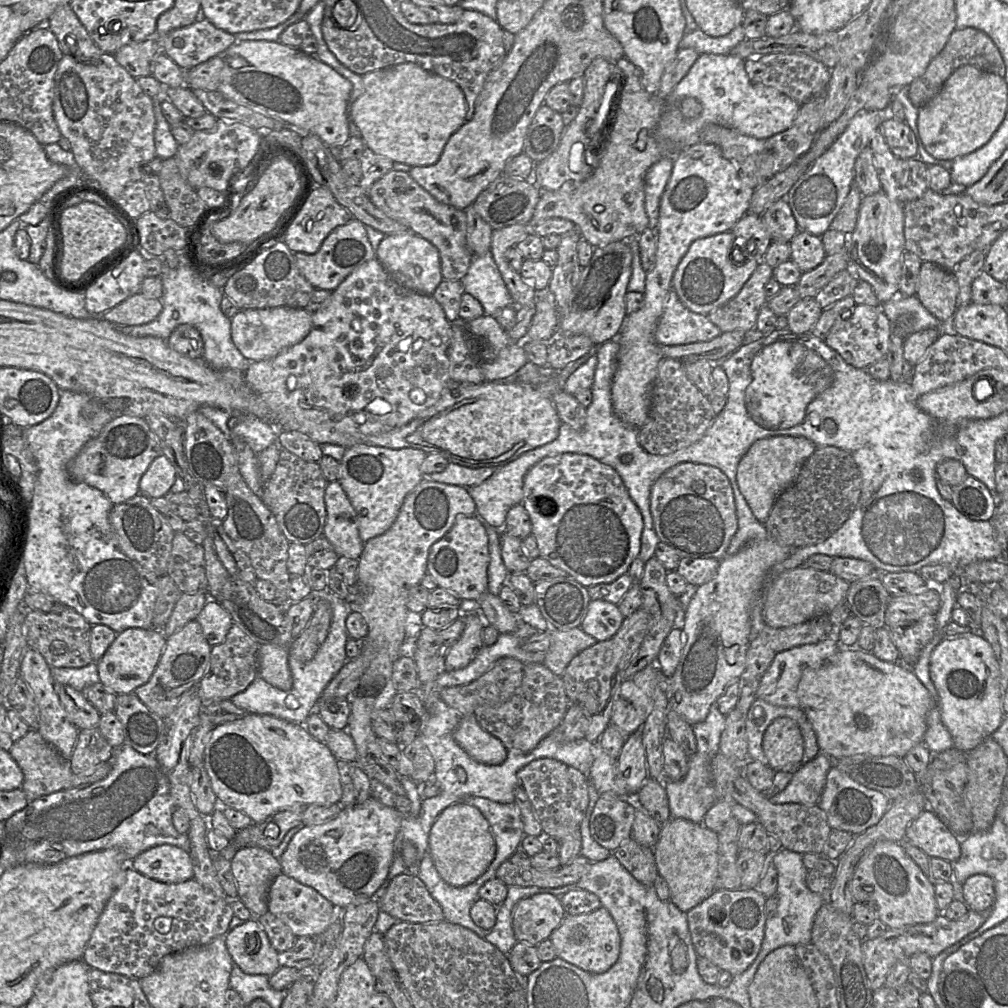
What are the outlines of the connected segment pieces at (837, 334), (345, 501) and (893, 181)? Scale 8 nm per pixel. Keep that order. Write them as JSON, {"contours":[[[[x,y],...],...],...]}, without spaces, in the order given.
{"contours":[[[[855,304],[847,312],[838,315],[824,341],[847,364],[858,369],[866,369],[886,357],[892,335],[892,325],[880,307]]],[[[339,481],[329,482],[325,491],[327,510],[323,535],[339,556],[359,560],[364,549],[358,515]]],[[[880,130],[875,133],[869,147],[882,191],[889,199],[906,204],[920,198],[929,189],[928,165],[918,157],[896,157]]]]}

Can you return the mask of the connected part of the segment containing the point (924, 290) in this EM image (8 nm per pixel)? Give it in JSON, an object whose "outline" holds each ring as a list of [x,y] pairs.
{"outline":[[[922,261],[916,297],[942,324],[948,324],[957,309],[958,283],[952,271]]]}

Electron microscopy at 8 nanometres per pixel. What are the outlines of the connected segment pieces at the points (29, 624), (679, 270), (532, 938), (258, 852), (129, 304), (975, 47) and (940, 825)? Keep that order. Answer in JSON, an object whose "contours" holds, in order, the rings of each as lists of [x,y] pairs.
{"contours":[[[[72,608],[60,613],[27,610],[23,634],[28,646],[37,650],[50,667],[81,668],[93,662],[90,652],[91,626]]],[[[732,231],[718,233],[713,236],[699,238],[689,247],[687,253],[678,264],[672,279],[672,289],[680,301],[692,312],[708,315],[712,310],[733,298],[756,270],[759,260],[751,254],[747,260],[737,263],[731,253],[738,251],[735,246],[736,237]]],[[[535,894],[520,900],[515,905],[512,928],[518,941],[536,947],[550,938],[565,916],[560,897]]],[[[249,846],[238,849],[230,863],[238,898],[250,910],[252,918],[266,914],[269,886],[282,873],[279,860],[265,848]]],[[[139,292],[103,313],[102,318],[114,325],[143,325],[155,320],[162,308],[161,299],[148,298]]],[[[966,27],[955,29],[945,47],[930,62],[926,71],[909,85],[909,97],[914,106],[922,108],[942,89],[951,74],[958,68],[971,65],[983,71],[1005,76],[1005,63],[993,40],[983,31]]],[[[931,809],[924,810],[908,825],[905,839],[929,857],[955,863],[961,855],[961,839]]]]}

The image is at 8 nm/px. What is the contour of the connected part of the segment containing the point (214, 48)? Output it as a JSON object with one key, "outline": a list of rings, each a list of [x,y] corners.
{"outline":[[[200,15],[189,26],[169,31],[158,41],[161,52],[182,70],[188,71],[223,53],[236,42],[236,38]]]}

